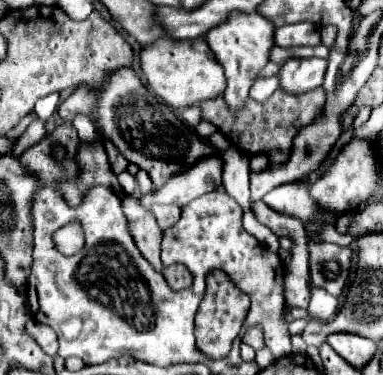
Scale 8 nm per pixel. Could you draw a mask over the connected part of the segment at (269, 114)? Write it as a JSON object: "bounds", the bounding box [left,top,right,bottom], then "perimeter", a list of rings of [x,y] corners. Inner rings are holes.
{"bounds":[201,88,325,162],"perimeter":[[[277,88],[267,100],[258,103],[251,98],[247,98],[245,106],[231,112],[227,110],[229,106],[225,104],[223,96],[217,96],[213,100],[201,102],[201,118],[217,126],[239,150],[257,154],[257,152],[267,152],[271,162],[285,162],[291,150],[291,140],[297,134],[297,130],[305,124],[309,124],[319,112],[321,106],[325,104],[325,92],[323,88],[315,88],[303,94],[289,94],[281,88]],[[254,121],[254,124],[253,124]]]}

